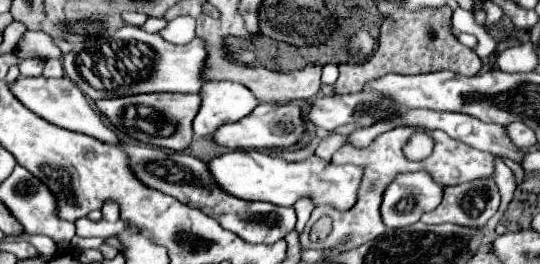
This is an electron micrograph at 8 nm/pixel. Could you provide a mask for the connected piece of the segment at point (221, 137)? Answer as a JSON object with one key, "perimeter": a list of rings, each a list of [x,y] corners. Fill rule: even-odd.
{"perimeter":[[[261,103],[253,115],[247,115],[245,119],[237,123],[229,123],[221,127],[215,133],[215,141],[227,149],[285,149],[303,139],[307,133],[307,125],[303,121],[301,109],[295,103]]]}

